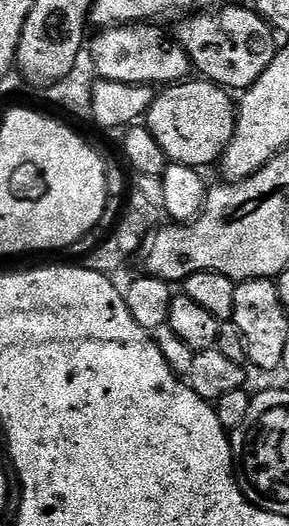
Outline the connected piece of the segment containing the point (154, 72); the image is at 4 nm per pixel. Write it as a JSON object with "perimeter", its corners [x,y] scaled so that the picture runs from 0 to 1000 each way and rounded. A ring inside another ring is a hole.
{"perimeter":[[[460,44],[349,53],[336,61],[346,65],[311,78],[329,144],[394,158],[516,165],[578,165],[640,152],[668,137],[651,99],[554,51],[540,44]]]}

